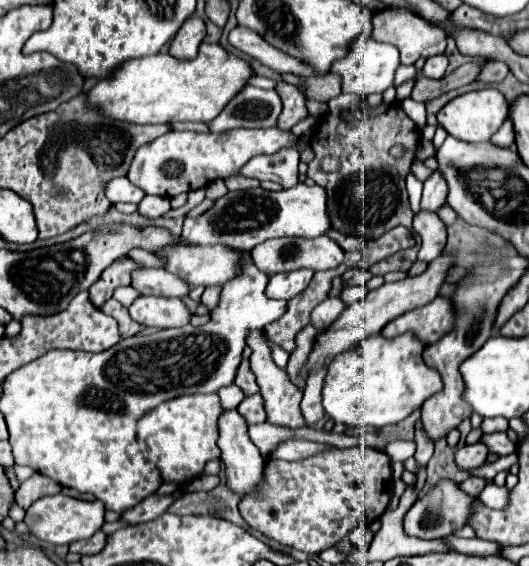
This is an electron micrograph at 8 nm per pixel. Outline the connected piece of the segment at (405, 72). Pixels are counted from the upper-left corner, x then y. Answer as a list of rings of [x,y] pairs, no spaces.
[[[399,66],[399,68],[395,70],[395,80],[393,80],[393,86],[399,86],[401,82],[411,80],[411,78],[415,78],[415,76],[417,76],[415,66]]]

